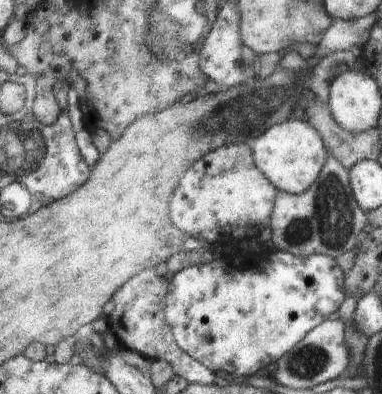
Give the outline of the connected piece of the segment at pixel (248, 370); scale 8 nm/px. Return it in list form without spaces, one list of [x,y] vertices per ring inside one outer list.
[[[275,250],[267,259],[261,259],[255,267],[236,269],[232,263],[209,261],[193,265],[168,276],[168,296],[164,300],[167,321],[176,343],[192,359],[211,372],[225,371],[229,378],[250,377],[269,363],[284,358],[327,317],[339,309],[343,299],[345,275],[331,256],[311,255],[303,257]]]

